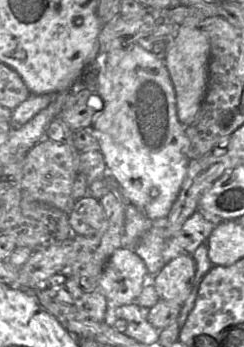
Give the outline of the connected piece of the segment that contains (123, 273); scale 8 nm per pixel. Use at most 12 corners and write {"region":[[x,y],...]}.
{"region":[[121,246],[98,285],[109,304],[135,302],[148,281],[144,261]]}

